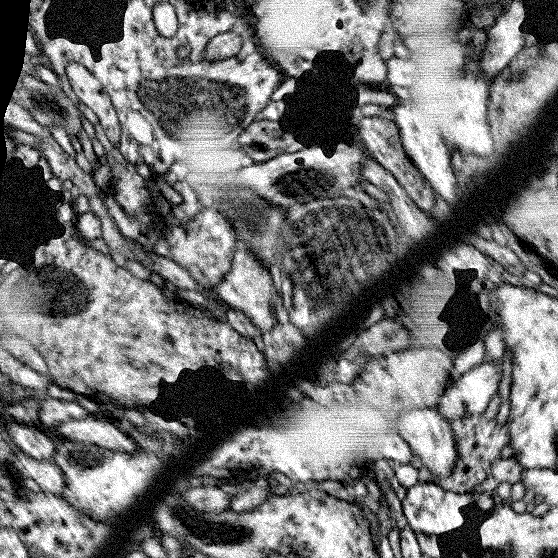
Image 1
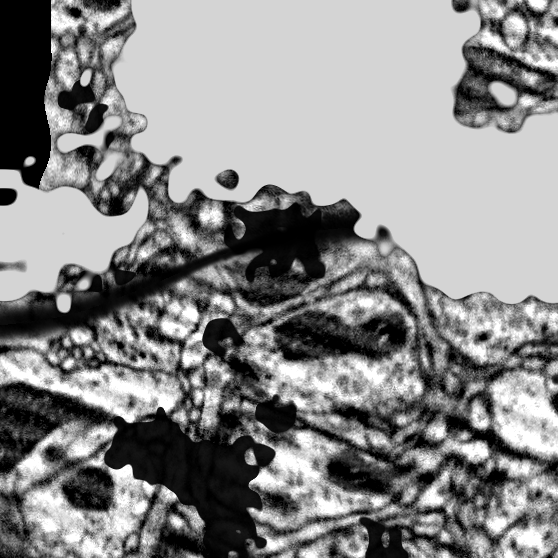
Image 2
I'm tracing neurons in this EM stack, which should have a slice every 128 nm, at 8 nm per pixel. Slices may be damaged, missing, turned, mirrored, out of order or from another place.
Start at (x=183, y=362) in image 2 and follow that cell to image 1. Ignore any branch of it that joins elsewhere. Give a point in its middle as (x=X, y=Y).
(x=393, y=447)

